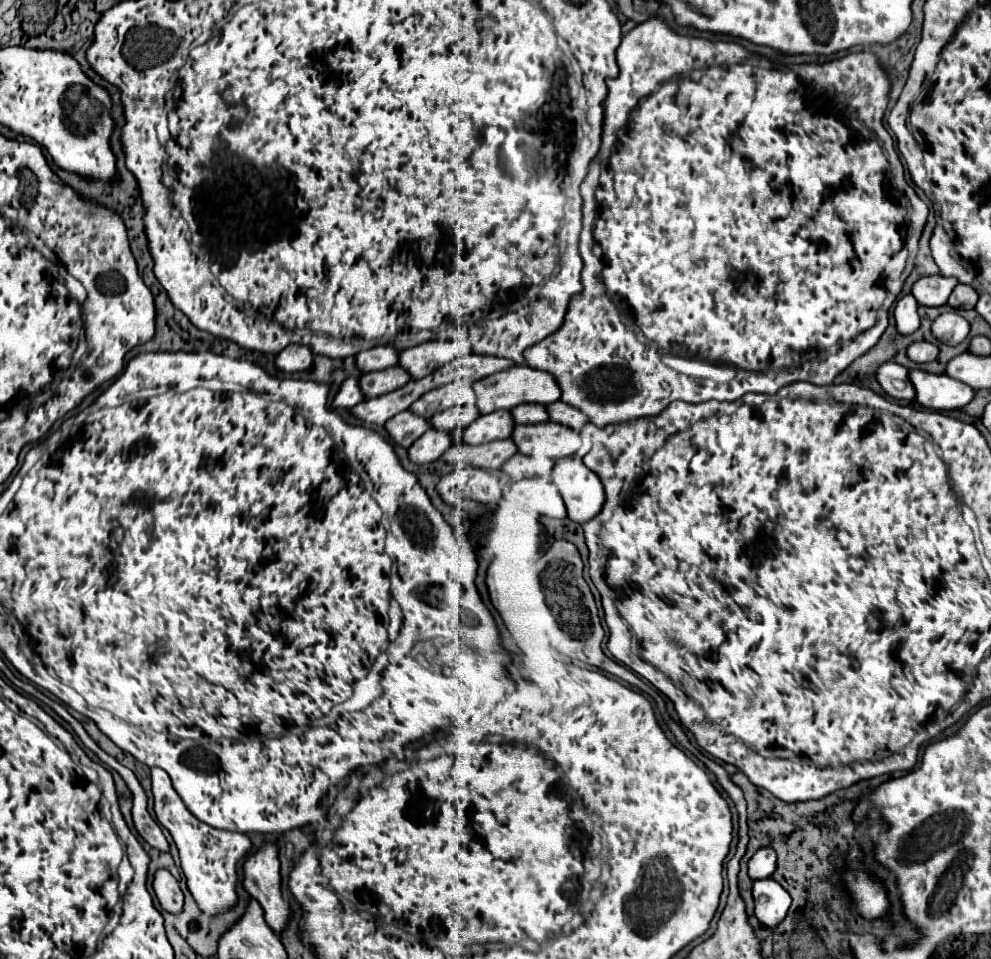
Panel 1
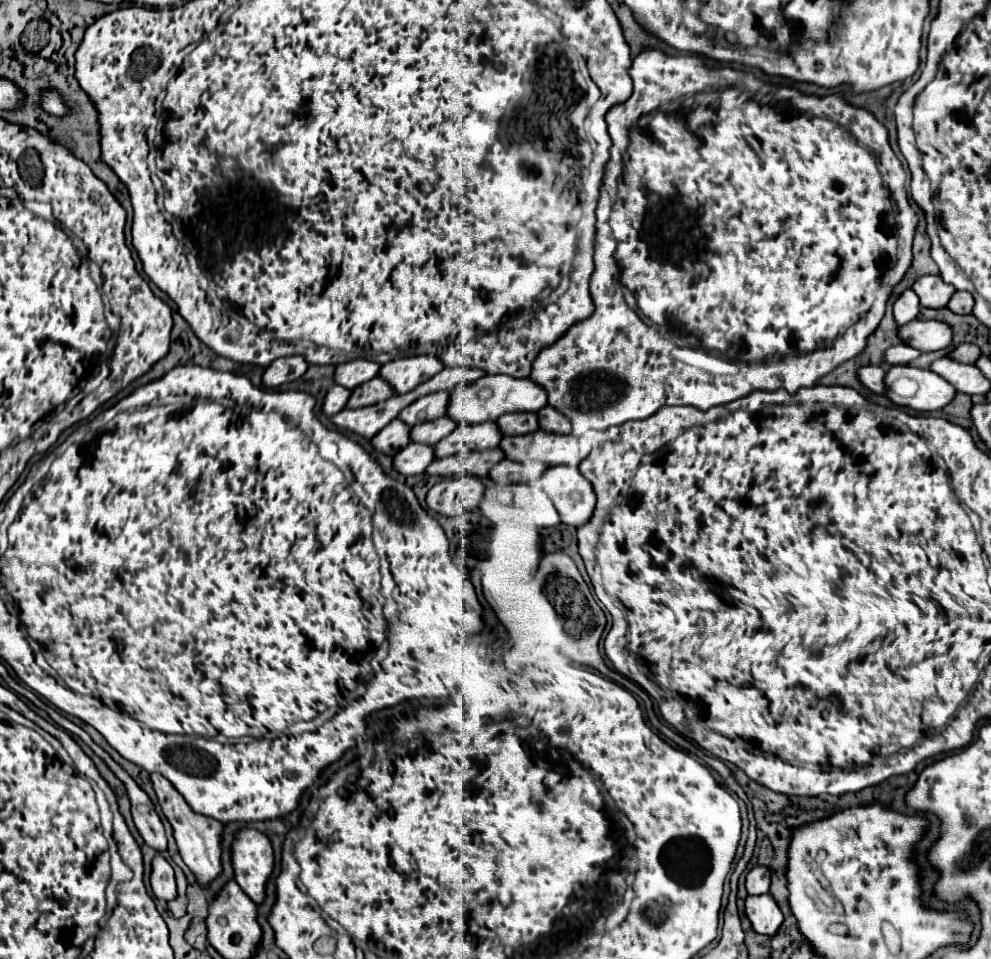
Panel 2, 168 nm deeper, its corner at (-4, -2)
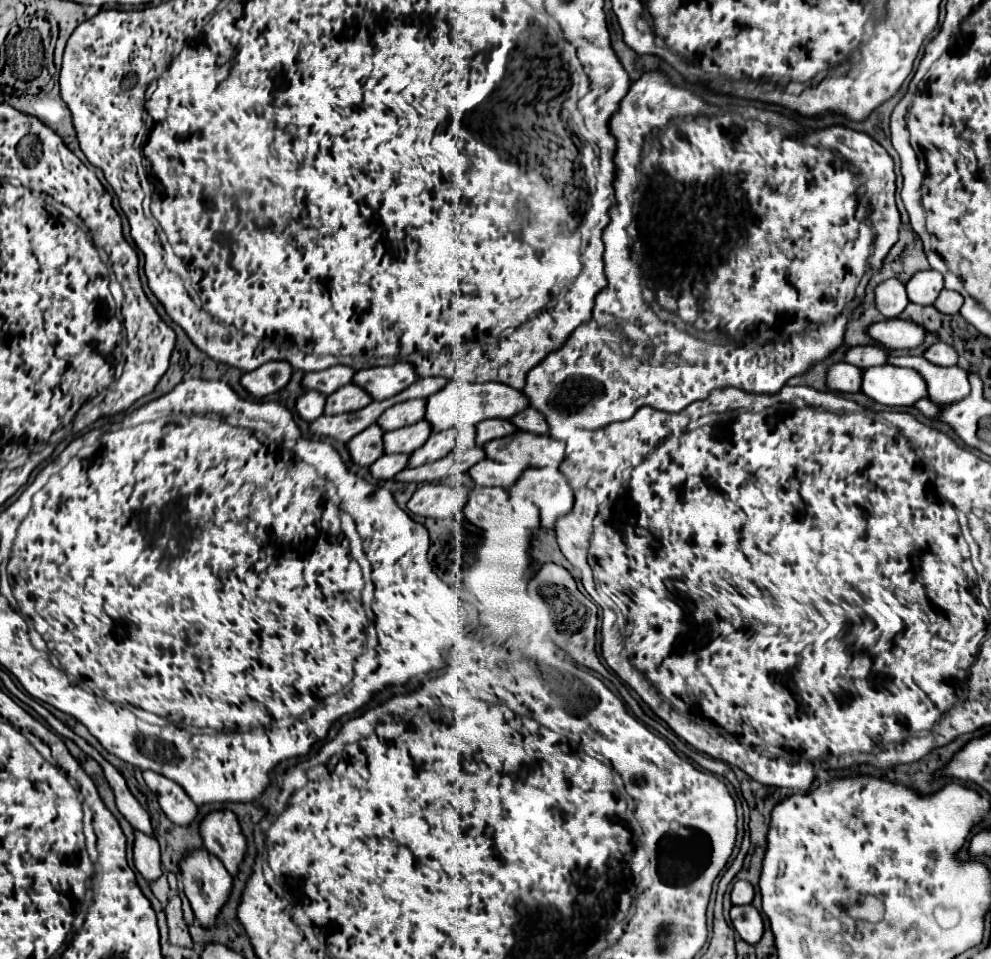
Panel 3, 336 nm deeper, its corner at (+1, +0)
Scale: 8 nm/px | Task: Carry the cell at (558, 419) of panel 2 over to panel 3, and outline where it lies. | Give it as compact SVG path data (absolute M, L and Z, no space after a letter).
M526 407L522 413L514 415L510 419L512 425L518 427L518 431L528 431L528 433L536 433L536 435L544 435L548 431L548 423L544 421L544 417L536 411Z

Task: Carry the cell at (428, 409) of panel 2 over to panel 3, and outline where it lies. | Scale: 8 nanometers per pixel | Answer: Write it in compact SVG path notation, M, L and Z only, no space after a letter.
M412 399L406 403L398 403L392 409L386 409L376 423L384 431L394 431L394 429L406 427L406 425L412 425L412 423L424 419L424 409L426 409L424 399Z

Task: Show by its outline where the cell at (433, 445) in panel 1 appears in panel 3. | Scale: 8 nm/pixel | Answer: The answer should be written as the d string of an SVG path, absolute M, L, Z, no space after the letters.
M396 453L396 455L382 455L376 463L372 463L368 469L370 469L370 475L374 479L392 479L396 473L400 473L404 467L406 467L406 459L408 455L404 453Z

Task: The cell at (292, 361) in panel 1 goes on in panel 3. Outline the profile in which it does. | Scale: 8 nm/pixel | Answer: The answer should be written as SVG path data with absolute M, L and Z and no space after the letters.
M272 361L264 363L258 369L244 373L240 385L256 399L272 395L288 385L292 375L292 367L286 361Z

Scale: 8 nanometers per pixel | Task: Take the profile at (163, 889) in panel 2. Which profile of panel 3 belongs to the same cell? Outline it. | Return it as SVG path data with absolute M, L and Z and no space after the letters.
M134 831L134 867L146 881L154 881L162 875L158 841L142 831Z

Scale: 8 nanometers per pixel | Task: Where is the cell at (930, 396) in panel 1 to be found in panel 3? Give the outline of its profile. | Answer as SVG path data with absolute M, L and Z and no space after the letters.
M878 365L862 369L862 393L888 407L908 407L920 397L928 397L924 379L914 369Z

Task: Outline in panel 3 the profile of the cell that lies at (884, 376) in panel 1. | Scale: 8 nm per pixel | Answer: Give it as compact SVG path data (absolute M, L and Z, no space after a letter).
M834 363L826 371L826 387L838 393L856 393L860 391L860 373L862 369L848 363Z

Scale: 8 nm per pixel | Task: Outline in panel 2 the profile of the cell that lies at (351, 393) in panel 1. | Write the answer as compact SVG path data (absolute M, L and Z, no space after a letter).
M333 385L329 389L329 395L325 397L325 403L323 403L323 411L331 417L331 415L337 415L339 411L345 409L347 401L351 397L351 391L347 387L341 387L341 385Z

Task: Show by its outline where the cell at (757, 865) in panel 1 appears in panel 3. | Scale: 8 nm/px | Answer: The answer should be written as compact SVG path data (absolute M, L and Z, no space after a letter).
M736 881L734 889L732 889L732 905L748 905L754 897L754 887L748 881Z

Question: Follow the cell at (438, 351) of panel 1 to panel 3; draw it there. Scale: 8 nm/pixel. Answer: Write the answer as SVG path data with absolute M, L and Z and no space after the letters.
M396 363L388 367L362 369L352 377L354 385L360 385L374 401L384 401L416 381L416 371L408 363Z

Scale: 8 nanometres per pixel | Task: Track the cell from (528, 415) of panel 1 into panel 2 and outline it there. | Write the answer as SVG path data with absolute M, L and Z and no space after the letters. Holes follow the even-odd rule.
M507 413L501 419L497 419L499 429L503 435L525 435L529 431L539 429L537 413ZM527 423L537 423L537 425L527 425Z

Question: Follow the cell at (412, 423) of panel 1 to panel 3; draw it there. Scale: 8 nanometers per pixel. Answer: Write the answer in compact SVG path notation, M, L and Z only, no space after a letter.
M370 425L368 429L364 429L364 433L358 433L356 437L352 437L346 447L350 453L350 459L360 465L372 465L382 453L384 453L384 431L378 425Z

